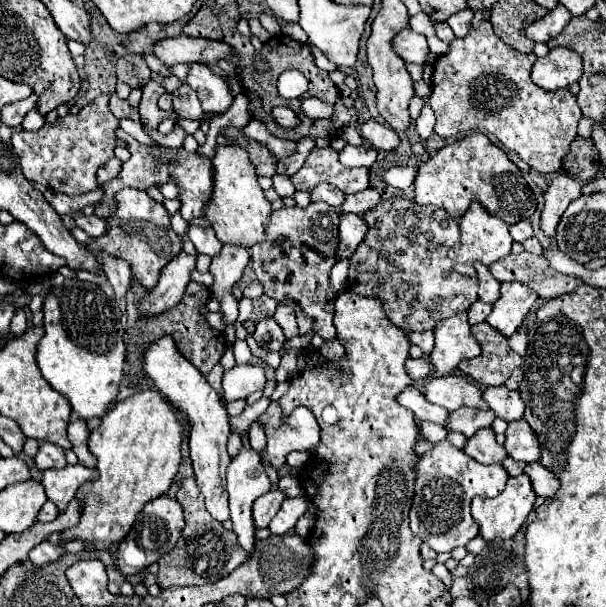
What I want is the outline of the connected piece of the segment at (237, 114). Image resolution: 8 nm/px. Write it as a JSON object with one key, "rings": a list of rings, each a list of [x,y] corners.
{"rings":[[[240,92],[234,102],[232,102],[232,108],[226,112],[226,114],[220,114],[220,116],[214,116],[210,120],[210,130],[206,134],[206,142],[198,148],[202,154],[206,154],[206,158],[212,158],[212,152],[214,152],[214,144],[216,144],[216,138],[220,134],[222,128],[228,128],[228,126],[234,126],[234,128],[244,128],[246,124],[250,122],[250,114],[248,114],[248,96],[246,92]]]}

